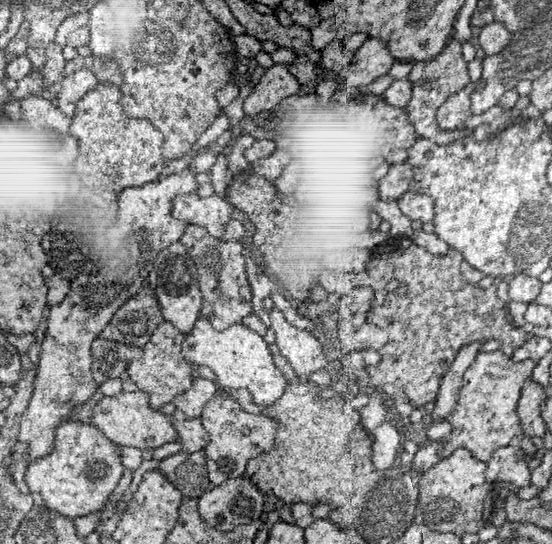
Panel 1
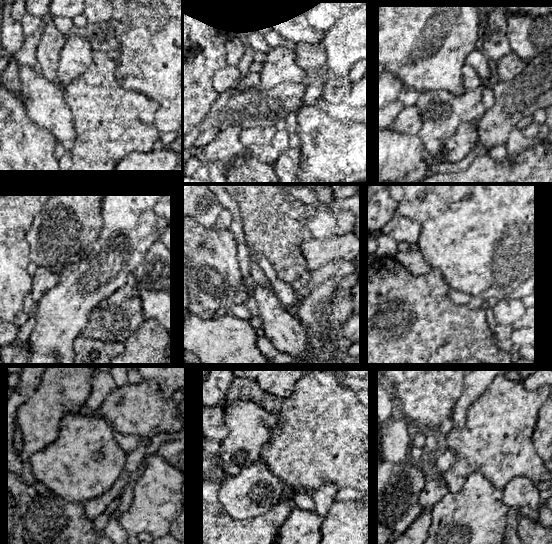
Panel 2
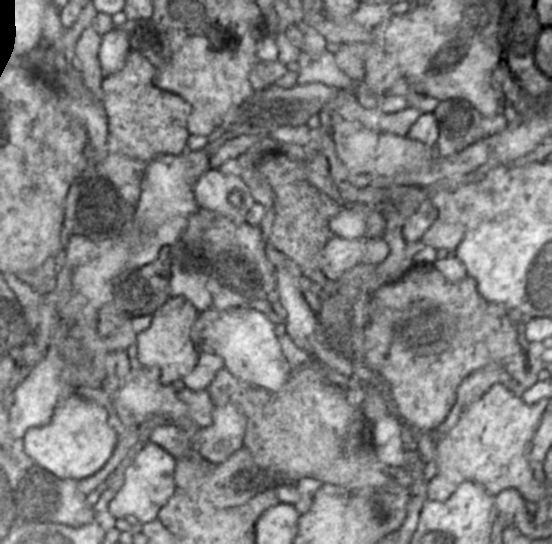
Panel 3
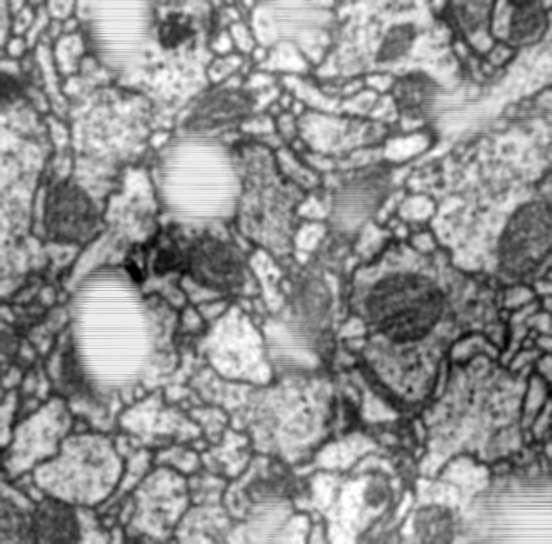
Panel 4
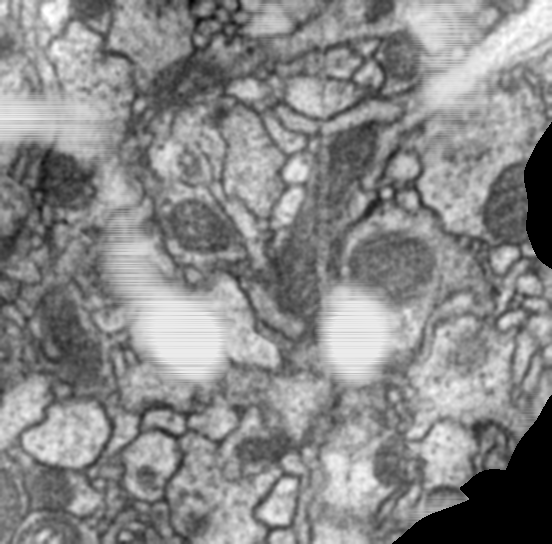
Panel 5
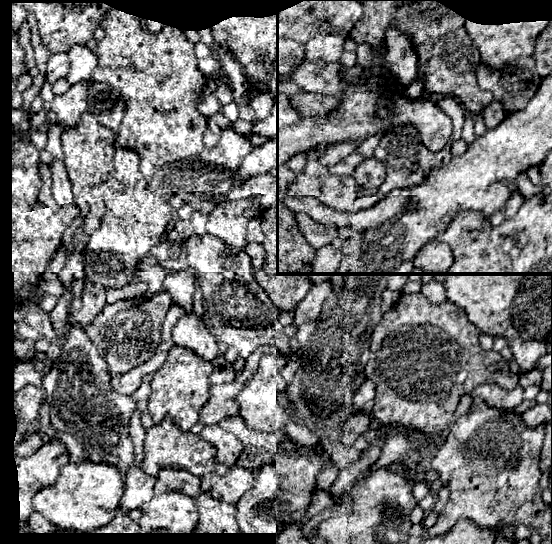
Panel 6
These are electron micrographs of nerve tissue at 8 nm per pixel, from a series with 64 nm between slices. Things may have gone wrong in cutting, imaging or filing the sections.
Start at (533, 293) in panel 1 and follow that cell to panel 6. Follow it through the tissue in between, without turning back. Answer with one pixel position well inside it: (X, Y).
(526, 352)

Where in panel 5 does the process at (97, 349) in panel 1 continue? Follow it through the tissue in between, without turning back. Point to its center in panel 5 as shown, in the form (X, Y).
(112, 319)

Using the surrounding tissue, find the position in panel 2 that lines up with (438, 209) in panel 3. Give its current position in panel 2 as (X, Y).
(397, 200)

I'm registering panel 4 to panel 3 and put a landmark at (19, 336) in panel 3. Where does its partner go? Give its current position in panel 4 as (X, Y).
(20, 368)

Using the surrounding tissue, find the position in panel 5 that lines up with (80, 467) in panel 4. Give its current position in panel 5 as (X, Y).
(69, 430)

